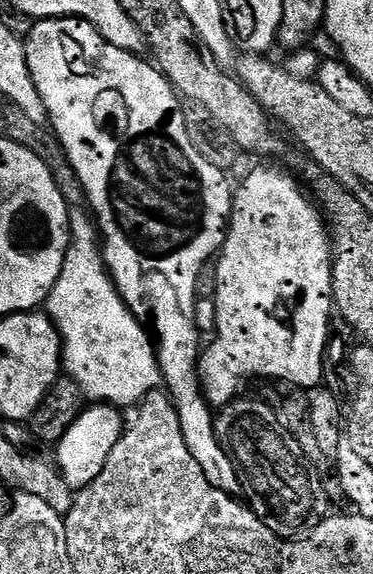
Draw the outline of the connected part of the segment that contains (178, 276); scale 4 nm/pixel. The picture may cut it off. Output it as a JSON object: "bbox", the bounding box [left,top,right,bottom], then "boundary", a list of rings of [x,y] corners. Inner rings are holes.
{"bbox":[25,16,243,497],"boundary":[[[64,16],[40,20],[32,25],[31,33],[25,36],[29,74],[47,111],[50,131],[62,146],[67,162],[84,188],[86,207],[101,233],[103,263],[127,309],[153,337],[159,374],[171,401],[175,403],[189,454],[193,454],[197,466],[201,466],[201,474],[205,474],[217,490],[238,497],[243,483],[234,462],[219,445],[213,408],[201,387],[201,333],[195,324],[197,299],[194,294],[202,264],[210,261],[227,241],[233,203],[232,185],[227,185],[225,173],[217,170],[217,166],[209,166],[209,162],[193,150],[193,142],[189,142],[189,134],[185,134],[180,97],[154,63],[143,61],[142,55],[105,42],[98,30],[84,20]]]}

